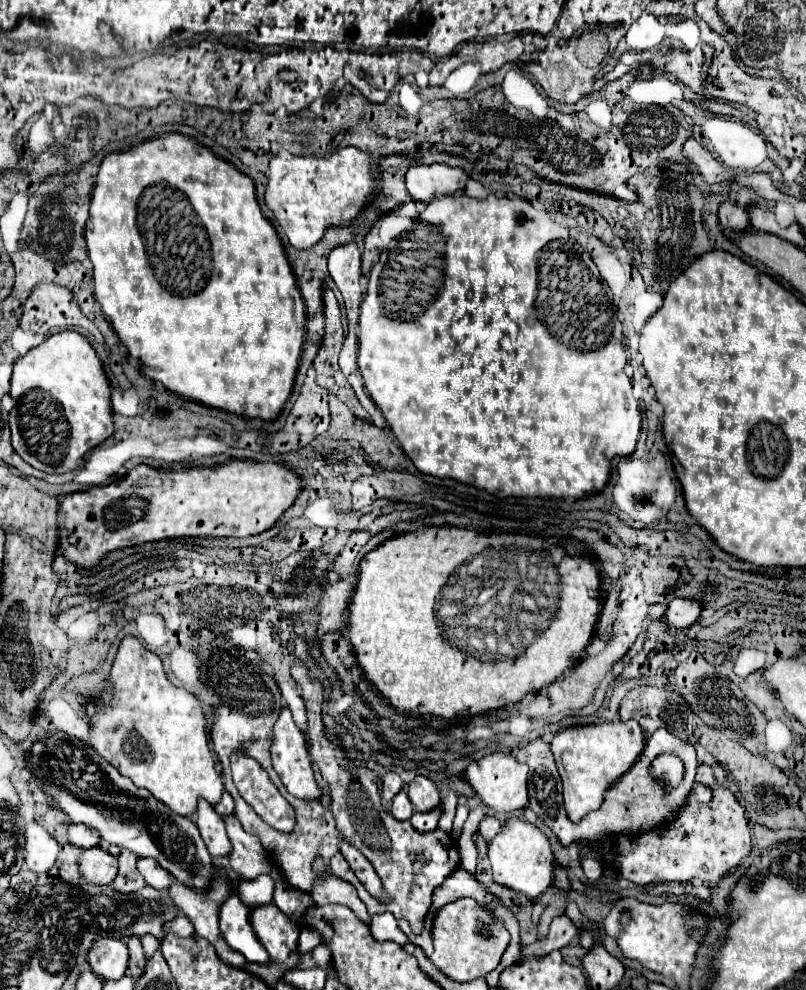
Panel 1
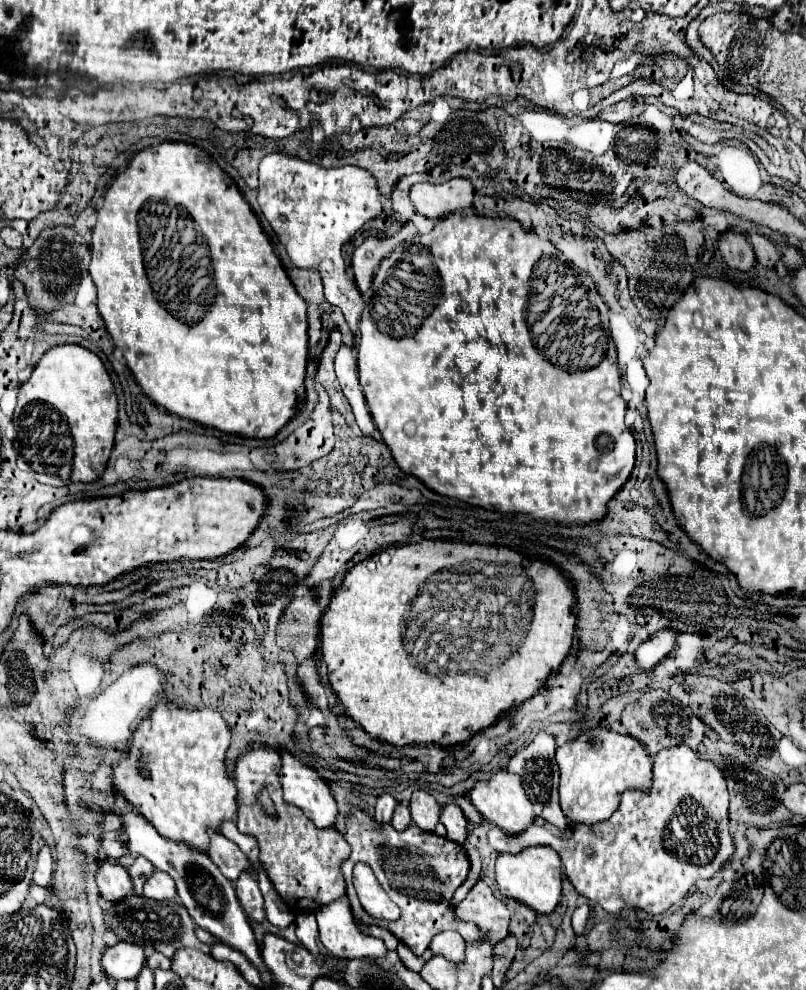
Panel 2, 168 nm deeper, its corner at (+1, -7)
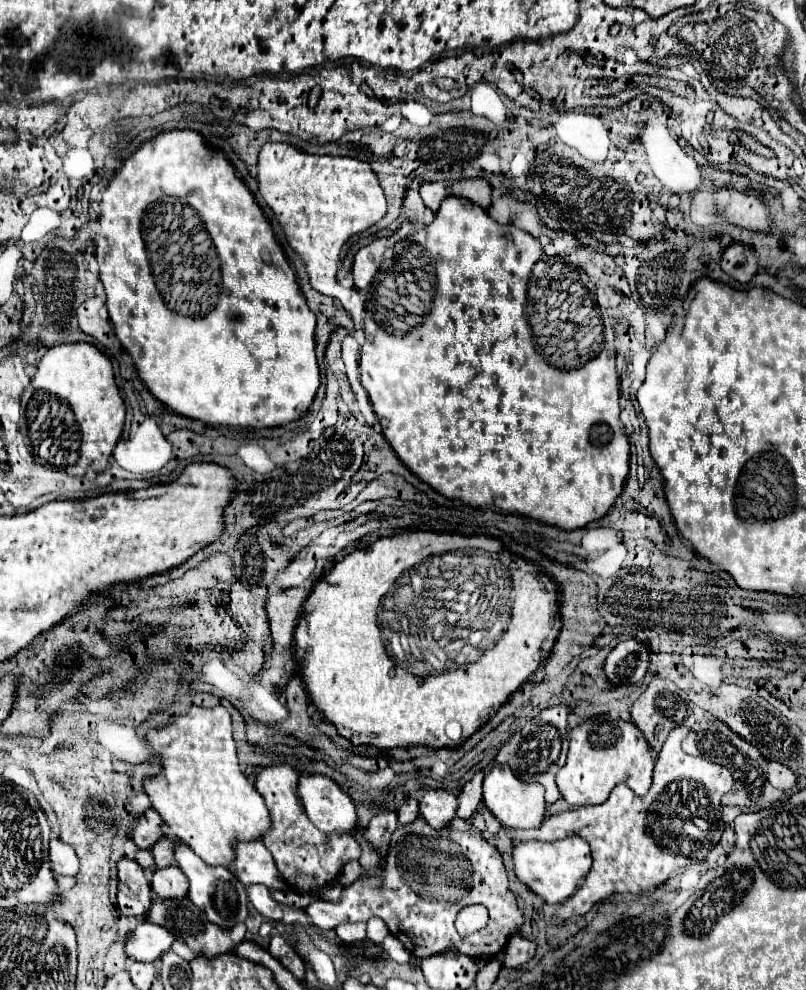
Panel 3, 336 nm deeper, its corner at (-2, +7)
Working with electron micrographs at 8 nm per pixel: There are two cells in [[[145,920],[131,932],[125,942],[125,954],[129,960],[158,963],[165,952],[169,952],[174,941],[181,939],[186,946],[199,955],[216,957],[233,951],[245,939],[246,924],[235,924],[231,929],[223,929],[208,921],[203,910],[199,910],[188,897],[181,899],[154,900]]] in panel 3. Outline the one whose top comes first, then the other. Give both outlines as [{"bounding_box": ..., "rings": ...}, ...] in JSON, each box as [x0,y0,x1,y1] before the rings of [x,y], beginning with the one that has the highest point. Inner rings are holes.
[{"bounding_box":[145,897,246,957],"rings":[[[188,897],[181,899],[154,900],[151,903],[150,911],[145,915],[146,922],[159,924],[181,939],[186,946],[189,946],[192,951],[199,955],[207,957],[216,957],[221,954],[227,954],[233,951],[235,946],[245,939],[246,924],[235,924],[231,929],[223,929],[221,926],[216,926],[208,921],[203,910],[199,910]]]},{"bounding_box":[125,922,177,963],"rings":[[[152,922],[142,923],[131,932],[125,942],[125,954],[129,960],[158,963],[165,952],[169,952],[177,936]]]}]

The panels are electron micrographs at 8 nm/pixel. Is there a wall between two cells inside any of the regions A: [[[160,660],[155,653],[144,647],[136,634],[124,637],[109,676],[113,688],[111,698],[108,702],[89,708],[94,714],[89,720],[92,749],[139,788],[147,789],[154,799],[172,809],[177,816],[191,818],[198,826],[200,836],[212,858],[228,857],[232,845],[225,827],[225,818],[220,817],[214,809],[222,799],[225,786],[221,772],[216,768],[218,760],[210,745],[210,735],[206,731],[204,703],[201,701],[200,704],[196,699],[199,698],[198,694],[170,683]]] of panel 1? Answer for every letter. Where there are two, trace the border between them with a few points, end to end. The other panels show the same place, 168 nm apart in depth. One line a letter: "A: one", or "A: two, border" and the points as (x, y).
A: two, border (213, 806), (206, 800), (201, 799), (192, 818)

